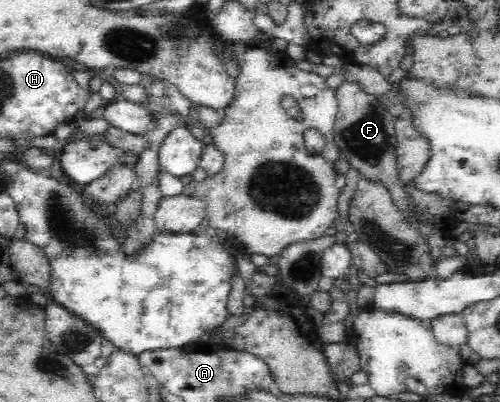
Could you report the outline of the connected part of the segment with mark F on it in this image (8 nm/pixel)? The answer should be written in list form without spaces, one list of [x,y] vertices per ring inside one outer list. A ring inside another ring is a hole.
[[[343,81],[336,89],[336,97],[338,100],[338,111],[336,119],[333,123],[333,136],[336,145],[340,148],[341,157],[345,157],[346,161],[352,168],[358,170],[364,179],[374,178],[380,180],[388,190],[390,190],[392,199],[394,199],[396,207],[402,211],[407,208],[407,195],[405,195],[404,186],[400,185],[397,171],[394,148],[396,145],[396,130],[393,124],[394,116],[390,114],[388,108],[380,101],[380,98],[372,93],[366,93],[358,81]]]

